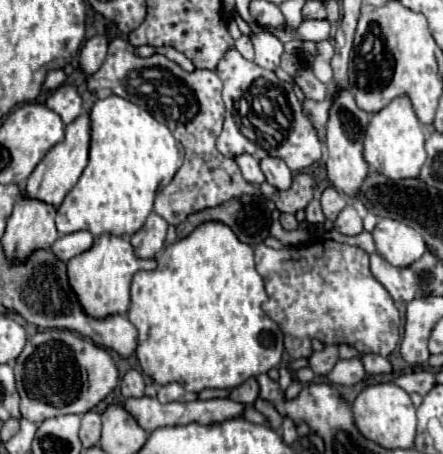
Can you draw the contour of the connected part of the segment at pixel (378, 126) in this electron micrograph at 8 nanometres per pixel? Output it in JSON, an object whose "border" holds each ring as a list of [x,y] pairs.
{"border":[[[402,95],[394,99],[390,105],[386,105],[382,111],[372,115],[366,129],[366,139],[364,139],[364,159],[370,165],[372,173],[386,175],[388,179],[394,179],[394,181],[418,177],[426,161],[424,139],[426,137],[424,137],[422,125],[412,109],[410,99]]]}

